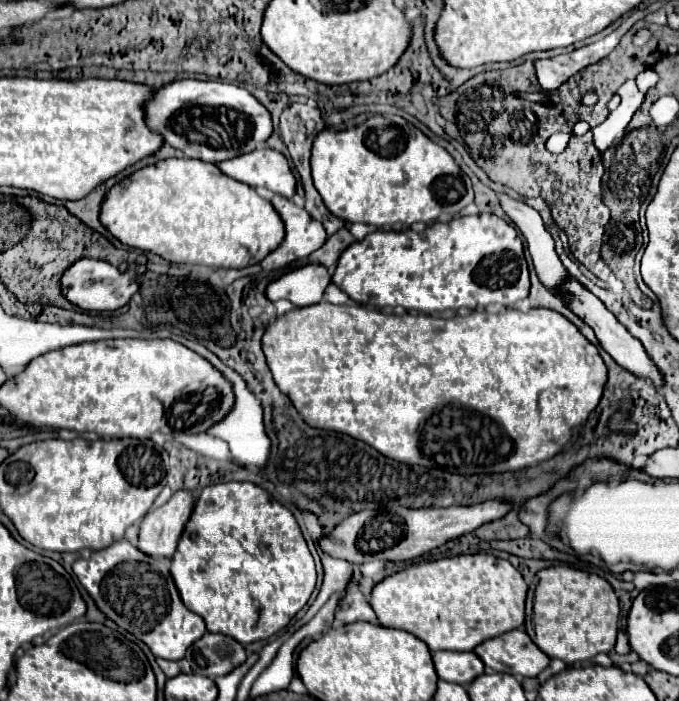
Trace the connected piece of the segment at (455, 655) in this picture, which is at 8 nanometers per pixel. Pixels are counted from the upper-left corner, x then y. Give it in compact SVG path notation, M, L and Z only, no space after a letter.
M437 651L433 653L435 671L441 679L449 679L449 683L471 683L477 675L485 673L483 661L475 653L461 651Z

